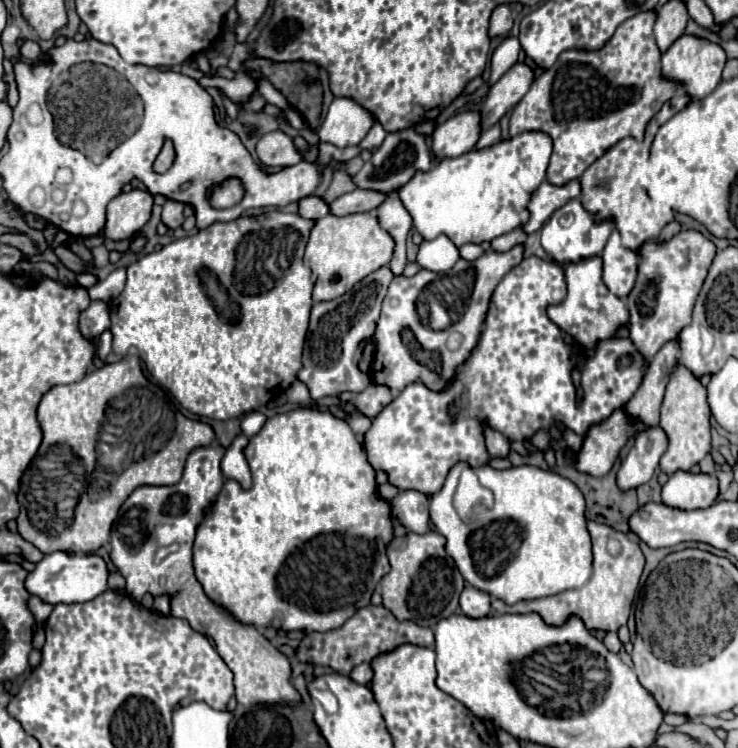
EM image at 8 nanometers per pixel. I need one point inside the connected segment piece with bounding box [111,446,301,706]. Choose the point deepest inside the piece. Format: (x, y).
(262, 674)

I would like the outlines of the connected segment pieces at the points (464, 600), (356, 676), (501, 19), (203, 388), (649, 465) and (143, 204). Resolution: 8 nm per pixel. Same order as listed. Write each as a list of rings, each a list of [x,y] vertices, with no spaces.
[[[467,586],[463,592],[461,592],[461,598],[459,598],[459,606],[461,606],[461,612],[469,618],[483,618],[487,614],[491,614],[491,600],[489,600],[489,594],[473,588],[473,586]]]
[[[363,662],[361,666],[355,666],[353,670],[351,670],[351,674],[349,674],[357,684],[363,684],[363,686],[367,686],[369,682],[371,682],[371,678],[373,678],[373,670],[371,670],[371,666],[367,664],[367,662]]]
[[[507,4],[495,6],[489,22],[489,36],[507,36],[513,26],[513,16]]]
[[[267,212],[261,216],[251,218],[237,218],[233,222],[217,222],[193,236],[175,240],[163,246],[159,252],[151,252],[135,260],[127,266],[127,282],[123,292],[111,302],[111,334],[113,334],[113,352],[119,356],[126,356],[131,348],[137,348],[139,358],[145,362],[147,372],[153,380],[166,388],[185,410],[213,418],[213,420],[229,420],[237,416],[245,416],[247,412],[257,410],[259,406],[267,404],[277,394],[285,392],[287,386],[297,378],[301,370],[301,352],[303,352],[309,327],[311,312],[311,292],[315,280],[311,280],[311,270],[303,264],[303,252],[309,240],[309,232],[315,226],[313,220],[301,218],[299,214],[285,214],[285,212]]]
[[[659,426],[643,430],[637,436],[627,458],[621,462],[621,468],[615,478],[617,488],[633,490],[647,484],[655,474],[659,466],[659,458],[663,456],[665,448],[667,448],[667,436]]]
[[[139,188],[113,198],[107,206],[107,222],[103,226],[105,238],[121,242],[137,234],[149,220],[151,206],[153,196]]]

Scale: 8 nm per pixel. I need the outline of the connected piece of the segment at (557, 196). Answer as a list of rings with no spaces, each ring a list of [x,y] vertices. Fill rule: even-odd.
[[[547,180],[533,192],[533,198],[529,200],[529,222],[523,226],[523,232],[525,234],[531,234],[531,232],[537,232],[547,220],[549,216],[565,206],[569,200],[573,198],[579,198],[581,190],[579,190],[579,182],[573,180],[565,186],[553,186],[549,184]]]

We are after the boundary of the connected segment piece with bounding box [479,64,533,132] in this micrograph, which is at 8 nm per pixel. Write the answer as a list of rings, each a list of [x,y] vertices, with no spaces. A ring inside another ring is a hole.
[[[525,64],[511,66],[499,82],[489,90],[487,100],[481,106],[481,132],[495,126],[529,90],[533,82],[533,70]]]

